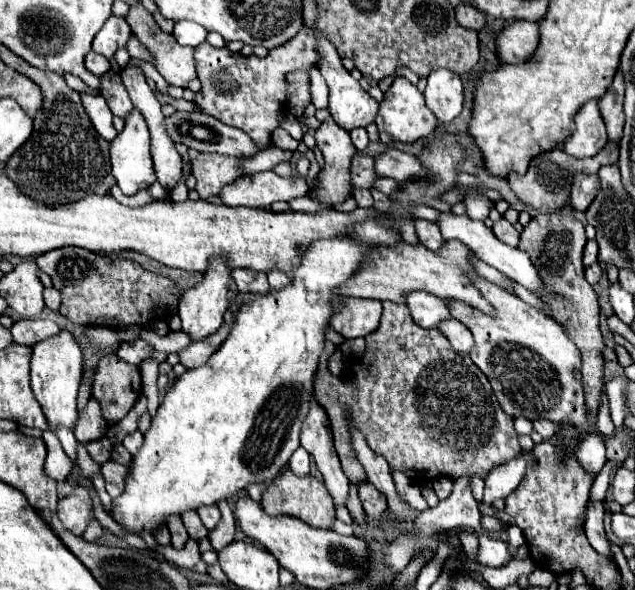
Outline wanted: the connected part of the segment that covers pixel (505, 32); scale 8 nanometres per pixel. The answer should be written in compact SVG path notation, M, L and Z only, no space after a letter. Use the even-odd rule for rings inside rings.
M512 21L496 31L494 43L502 63L524 63L538 47L538 25L530 21Z

